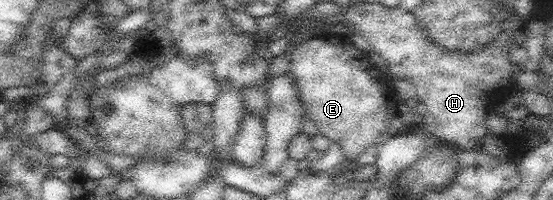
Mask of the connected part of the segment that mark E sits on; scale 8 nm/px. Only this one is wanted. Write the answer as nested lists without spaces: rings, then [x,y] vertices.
[[[335,35],[332,40],[303,41],[293,52],[289,67],[289,74],[295,76],[299,86],[306,115],[322,135],[343,147],[345,161],[349,163],[369,146],[378,145],[388,135],[391,120],[400,116],[401,97],[387,75],[346,35]]]

